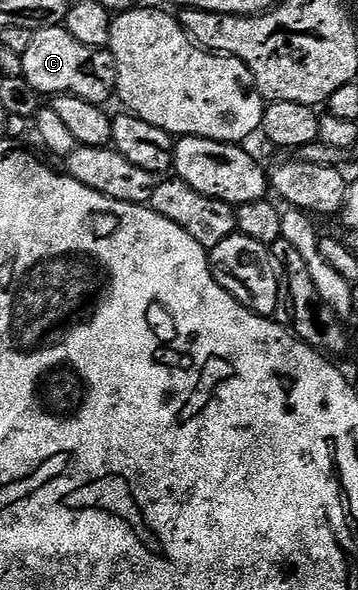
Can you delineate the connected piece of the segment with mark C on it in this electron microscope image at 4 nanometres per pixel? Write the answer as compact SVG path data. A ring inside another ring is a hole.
M63 25L34 32L29 41L29 49L25 49L21 56L21 63L28 85L46 97L72 95L90 103L107 105L116 94L115 59L110 50L81 45L81 41L70 35Z

